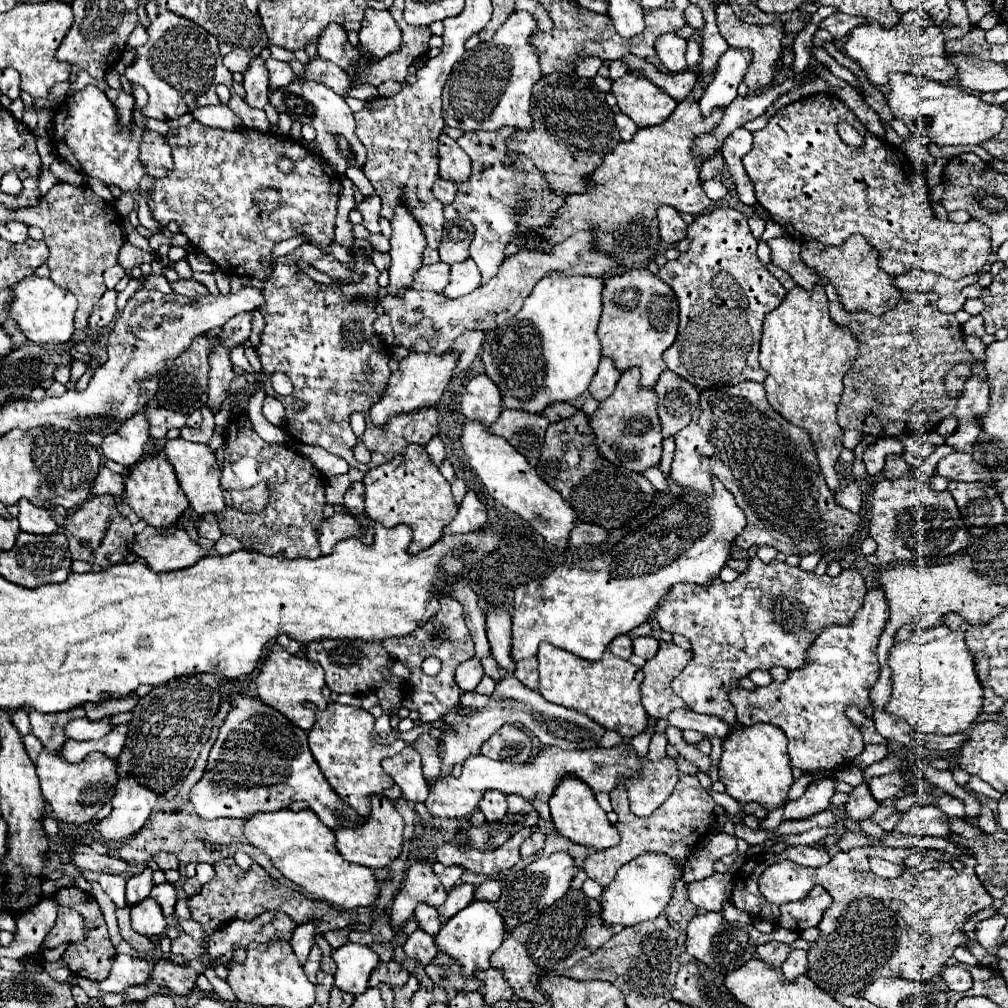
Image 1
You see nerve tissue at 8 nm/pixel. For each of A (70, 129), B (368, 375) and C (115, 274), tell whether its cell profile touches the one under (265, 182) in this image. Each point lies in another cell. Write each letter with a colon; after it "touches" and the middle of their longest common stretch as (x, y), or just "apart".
A: touches (154, 217)
B: touches (320, 247)
C: apart

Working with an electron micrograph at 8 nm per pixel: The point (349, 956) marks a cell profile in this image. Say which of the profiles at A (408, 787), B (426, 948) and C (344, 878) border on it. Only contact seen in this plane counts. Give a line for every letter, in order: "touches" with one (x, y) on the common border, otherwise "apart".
A: apart
B: apart
C: apart

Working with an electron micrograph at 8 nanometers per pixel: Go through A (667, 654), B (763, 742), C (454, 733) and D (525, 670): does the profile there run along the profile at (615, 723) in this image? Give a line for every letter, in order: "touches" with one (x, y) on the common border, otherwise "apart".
A: touches (640, 695)
B: apart
C: touches (572, 708)
D: touches (538, 672)

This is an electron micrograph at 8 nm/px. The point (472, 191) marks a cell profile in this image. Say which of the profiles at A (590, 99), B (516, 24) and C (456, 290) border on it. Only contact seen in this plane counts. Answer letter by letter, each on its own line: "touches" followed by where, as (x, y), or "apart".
A: touches (542, 172)
B: touches (492, 130)
C: touches (478, 268)

